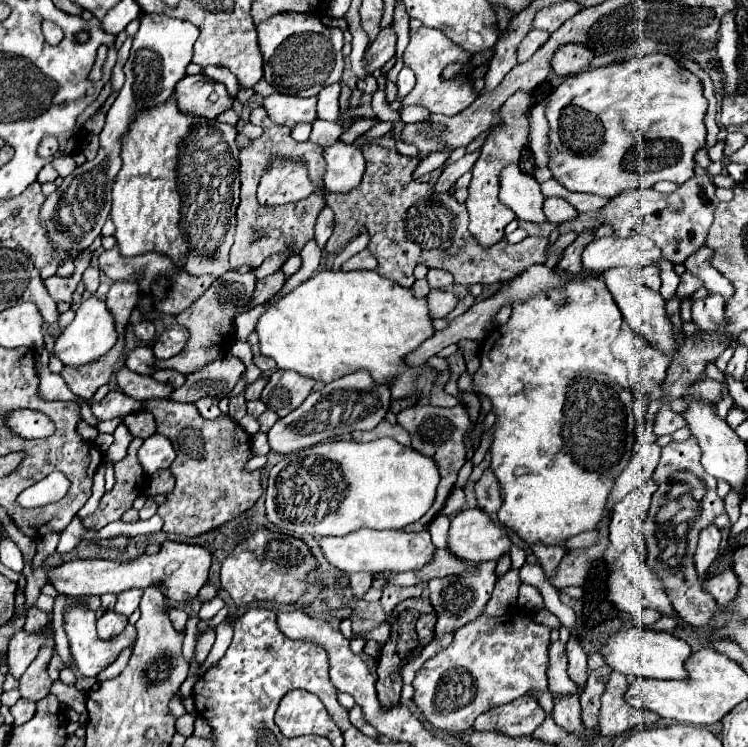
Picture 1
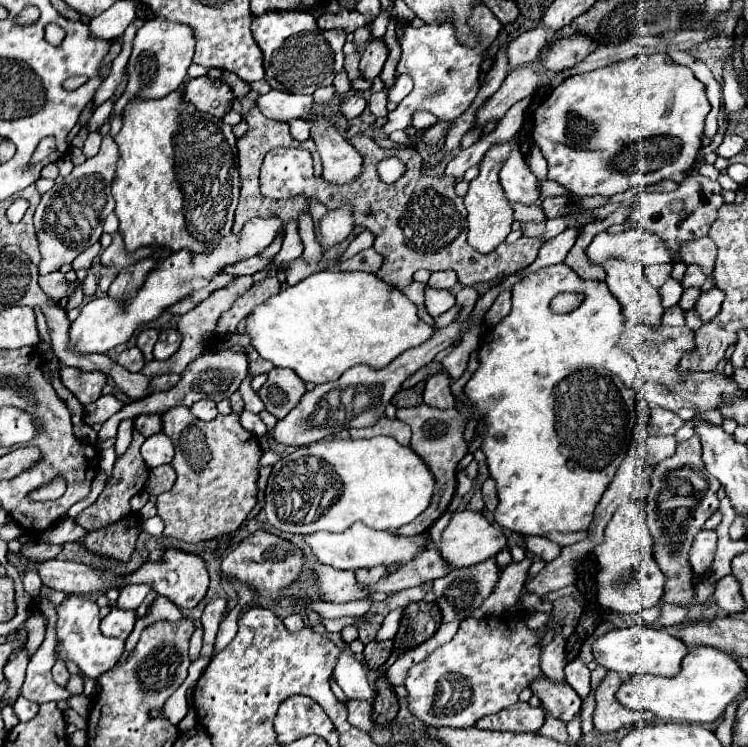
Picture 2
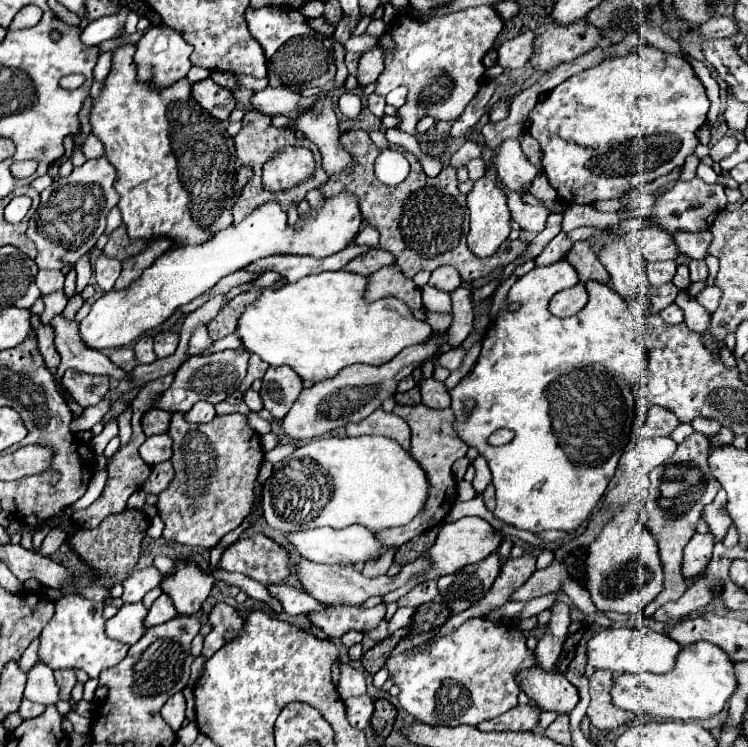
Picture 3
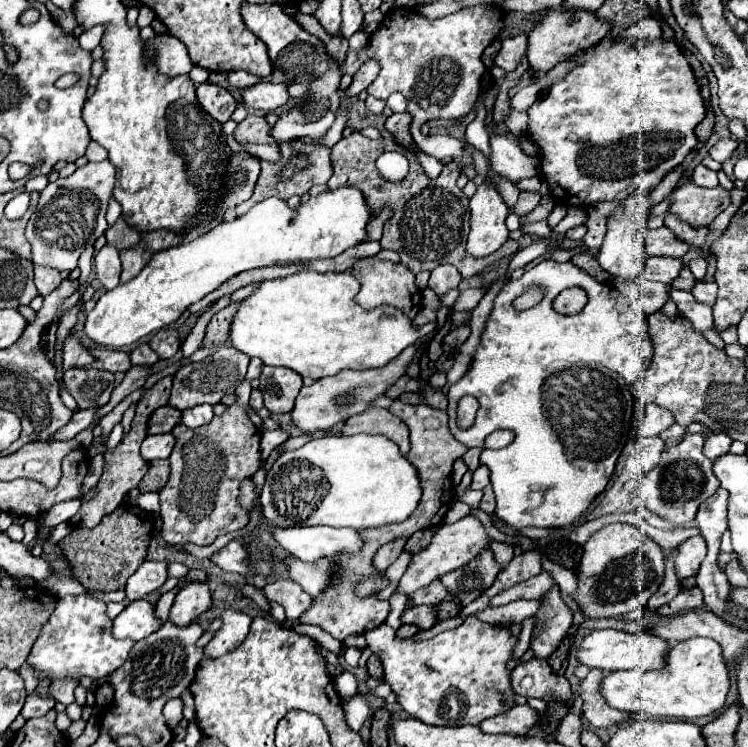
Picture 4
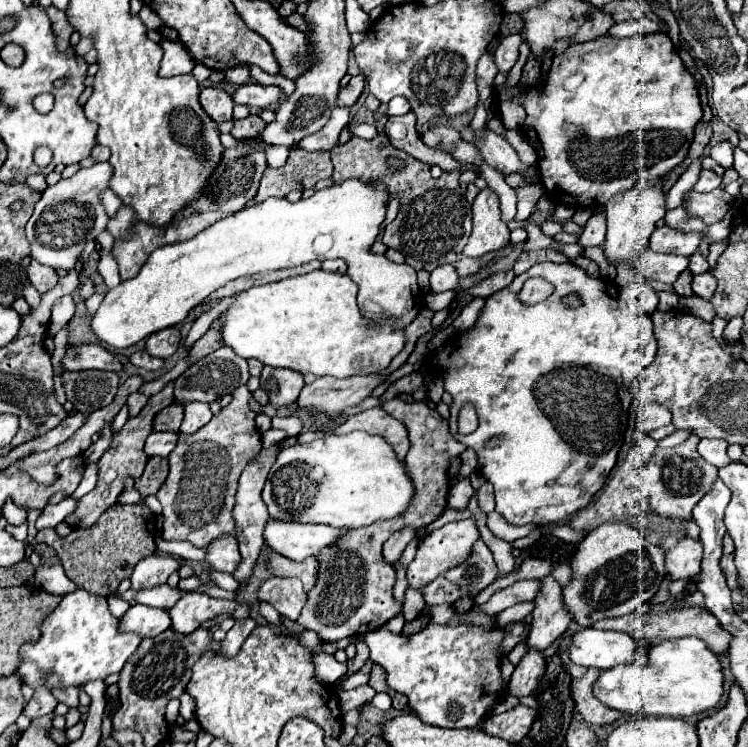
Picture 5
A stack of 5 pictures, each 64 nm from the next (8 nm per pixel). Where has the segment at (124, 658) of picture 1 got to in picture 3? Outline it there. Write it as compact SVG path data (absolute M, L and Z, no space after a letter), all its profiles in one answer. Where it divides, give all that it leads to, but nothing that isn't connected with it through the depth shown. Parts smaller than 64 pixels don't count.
M162 594L150 608L148 612L148 618L146 618L146 626L156 626L156 624L164 624L168 620L176 618L176 610L174 610L174 604L170 600L168 594Z

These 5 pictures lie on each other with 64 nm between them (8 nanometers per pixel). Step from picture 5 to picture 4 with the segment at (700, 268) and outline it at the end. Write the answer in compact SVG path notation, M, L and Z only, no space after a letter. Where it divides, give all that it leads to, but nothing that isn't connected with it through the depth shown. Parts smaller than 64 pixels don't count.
M694 258L694 260L690 260L688 268L692 270L692 274L694 274L696 280L702 280L702 278L706 276L706 260L704 260L704 258Z

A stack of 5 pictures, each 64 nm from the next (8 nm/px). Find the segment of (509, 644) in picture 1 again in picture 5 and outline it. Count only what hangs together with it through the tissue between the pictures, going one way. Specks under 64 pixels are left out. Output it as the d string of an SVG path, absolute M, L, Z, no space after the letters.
M428 624L424 630L404 636L392 634L384 628L368 632L366 644L370 648L370 660L380 664L388 674L388 686L404 696L408 696L412 710L426 724L440 728L476 728L490 712L492 706L502 696L502 678L500 678L500 642L504 632L470 628L470 626L446 626L446 624Z

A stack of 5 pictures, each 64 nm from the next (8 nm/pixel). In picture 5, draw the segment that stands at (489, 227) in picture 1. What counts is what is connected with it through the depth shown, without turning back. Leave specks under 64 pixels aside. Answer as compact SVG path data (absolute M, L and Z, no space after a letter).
M482 190L472 204L472 234L464 248L466 256L484 256L508 244L510 230L500 220L500 202L492 190Z

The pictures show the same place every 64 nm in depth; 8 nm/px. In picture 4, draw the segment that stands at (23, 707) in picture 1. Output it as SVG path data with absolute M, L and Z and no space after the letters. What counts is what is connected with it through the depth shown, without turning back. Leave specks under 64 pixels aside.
M32 694L32 696L26 698L26 704L24 704L24 708L22 708L22 716L24 716L26 720L30 720L30 718L38 718L38 716L44 716L48 710L54 708L54 704L56 704L56 700L50 698L50 696Z

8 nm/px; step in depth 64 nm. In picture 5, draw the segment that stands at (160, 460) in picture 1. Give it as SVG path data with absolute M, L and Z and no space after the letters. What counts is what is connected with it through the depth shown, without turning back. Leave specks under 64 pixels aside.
M152 432L146 440L148 456L168 456L178 442L178 432Z

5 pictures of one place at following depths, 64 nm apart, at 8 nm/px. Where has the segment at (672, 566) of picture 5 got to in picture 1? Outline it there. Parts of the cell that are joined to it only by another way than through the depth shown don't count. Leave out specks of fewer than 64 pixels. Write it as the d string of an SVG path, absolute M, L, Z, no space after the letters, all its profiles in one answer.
M708 526L700 532L698 548L694 554L694 566L696 566L696 572L700 576L704 576L706 570L710 568L710 564L714 562L718 548L720 548L720 540L722 540L722 536L720 536L720 530L716 526Z

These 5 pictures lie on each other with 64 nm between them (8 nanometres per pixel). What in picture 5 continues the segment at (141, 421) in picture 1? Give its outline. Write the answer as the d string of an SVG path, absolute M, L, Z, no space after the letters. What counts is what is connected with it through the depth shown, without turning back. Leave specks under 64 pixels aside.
M170 404L168 408L164 408L164 410L156 416L154 430L172 430L172 432L178 432L180 422L182 422L182 416L184 416L184 406L180 406L180 404Z

